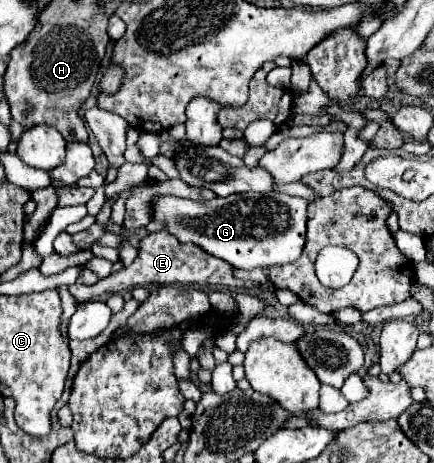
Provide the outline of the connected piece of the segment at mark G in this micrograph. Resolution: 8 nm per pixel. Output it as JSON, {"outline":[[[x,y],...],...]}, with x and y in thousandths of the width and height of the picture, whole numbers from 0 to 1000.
{"outline":[[[650,415],[535,419],[484,436],[378,423],[355,436],[355,475],[378,475],[382,497],[415,523],[452,527],[479,549],[521,562],[539,579],[585,583],[664,570],[696,549],[705,510],[705,445],[710,436],[700,428]]]}

